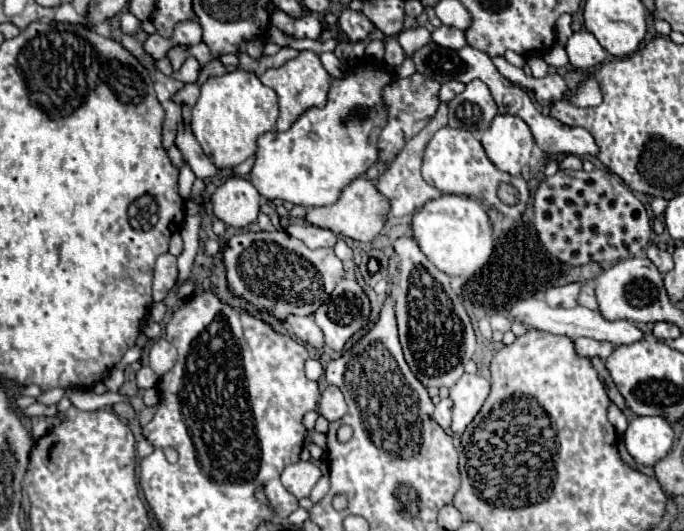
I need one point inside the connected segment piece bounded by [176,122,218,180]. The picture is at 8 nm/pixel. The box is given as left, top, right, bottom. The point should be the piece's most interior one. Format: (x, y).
(193, 156)

